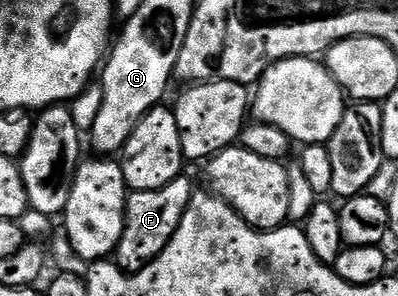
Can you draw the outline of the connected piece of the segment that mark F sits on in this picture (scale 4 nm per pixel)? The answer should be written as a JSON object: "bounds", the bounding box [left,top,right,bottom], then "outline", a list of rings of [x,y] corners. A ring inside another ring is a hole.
{"bounds":[116,177,196,275],"outline":[[[177,177],[156,191],[131,192],[127,196],[124,235],[116,250],[116,264],[127,275],[144,271],[144,267],[151,265],[162,254],[164,247],[168,247],[172,235],[176,235],[180,219],[184,219],[184,211],[188,211],[188,203],[196,192],[195,186],[190,186],[188,177]]]}

